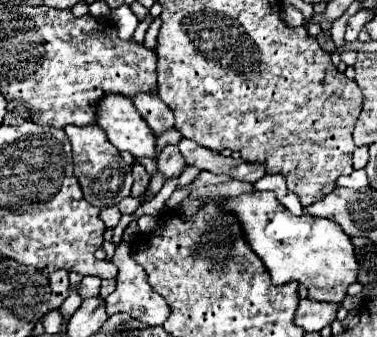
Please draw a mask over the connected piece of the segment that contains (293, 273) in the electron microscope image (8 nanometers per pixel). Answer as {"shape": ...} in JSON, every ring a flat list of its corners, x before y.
{"shape":[[251,191,227,197,223,199,223,209,241,221,249,247,265,263,275,285,297,281,307,287,311,301,341,303,347,295,347,287,357,281,359,265,353,243,337,223,313,215,295,217,277,201,273,191]]}

